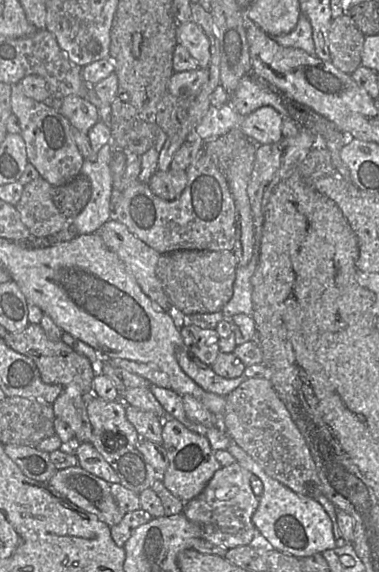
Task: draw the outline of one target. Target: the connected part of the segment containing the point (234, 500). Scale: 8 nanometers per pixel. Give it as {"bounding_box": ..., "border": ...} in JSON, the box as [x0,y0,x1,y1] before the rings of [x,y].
{"bounding_box":[182,461,259,549],"border":[[[237,461],[222,466],[198,496],[185,502],[182,513],[201,527],[202,539],[227,549],[257,544],[259,537],[252,516],[259,505],[259,497],[252,491],[251,476],[252,473]]]}

